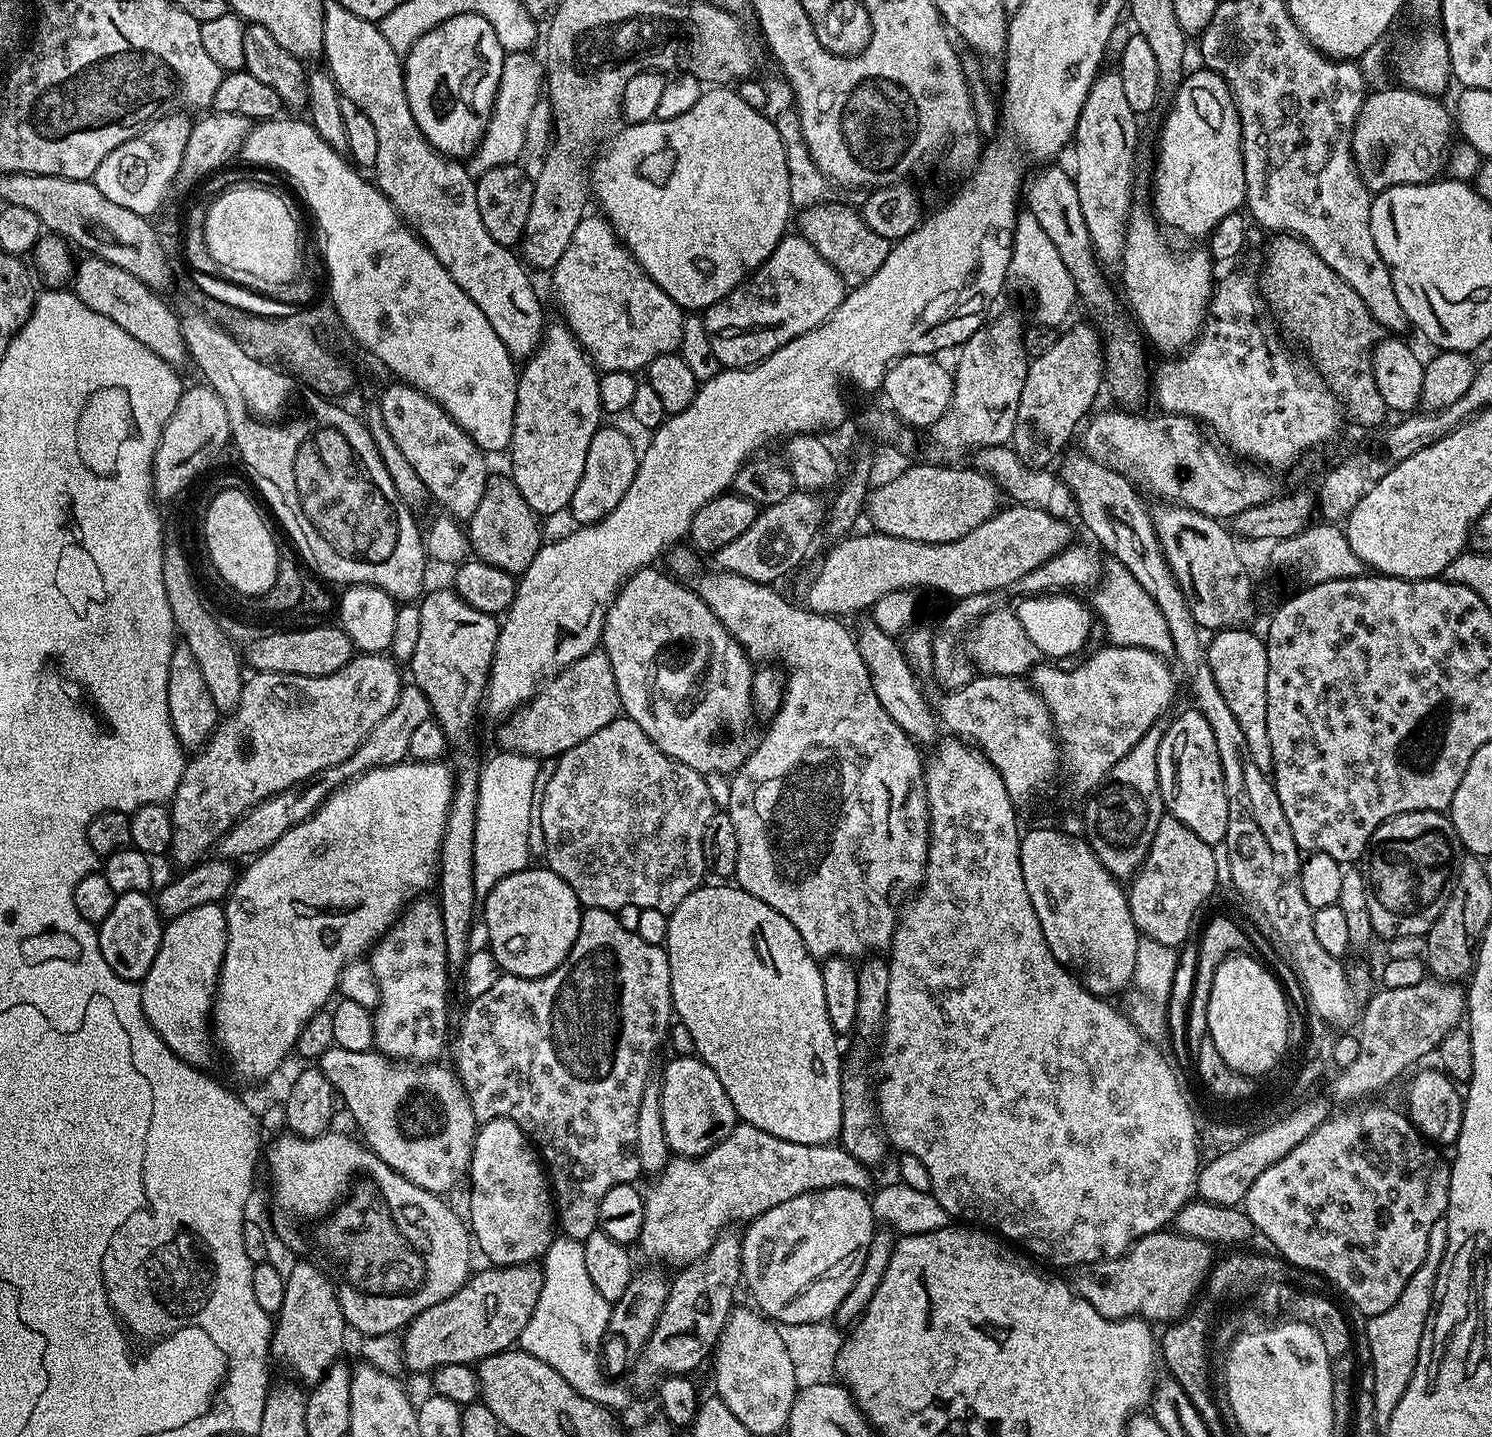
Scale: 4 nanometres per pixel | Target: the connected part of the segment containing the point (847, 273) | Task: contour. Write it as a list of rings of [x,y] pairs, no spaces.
[[[821,202],[803,209],[799,213],[800,228],[798,228],[798,232],[799,235],[806,238],[806,242],[810,242],[810,246],[814,246],[814,250],[818,250],[818,254],[822,254],[822,258],[826,258],[826,262],[830,262],[834,266],[834,270],[838,270],[838,274],[844,279],[845,285],[849,289],[854,289],[871,278],[878,271],[878,266],[882,266],[882,262],[886,262],[890,241],[874,234],[874,230],[870,230],[866,226],[863,215],[857,209],[855,212],[854,209],[847,208],[844,204],[828,203]]]

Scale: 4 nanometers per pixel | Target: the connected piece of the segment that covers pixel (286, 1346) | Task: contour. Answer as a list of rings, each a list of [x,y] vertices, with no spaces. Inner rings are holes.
[[[307,1258],[297,1259],[295,1263],[284,1277],[286,1298],[282,1298],[282,1306],[274,1320],[270,1352],[275,1363],[277,1360],[285,1364],[301,1385],[313,1386],[341,1359],[346,1325],[336,1287],[328,1275]]]

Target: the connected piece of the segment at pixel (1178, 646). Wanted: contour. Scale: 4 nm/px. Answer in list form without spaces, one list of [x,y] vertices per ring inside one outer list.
[[[1079,454],[1080,456],[1068,456],[1065,455],[1063,457],[1064,465],[1061,468],[1058,468],[1058,475],[1061,480],[1063,480],[1065,486],[1069,490],[1072,491],[1072,496],[1076,500],[1076,512],[1078,513],[1078,517],[1080,516],[1080,520],[1082,523],[1088,527],[1088,532],[1090,535],[1093,536],[1094,539],[1097,540],[1095,543],[1099,545],[1101,549],[1105,553],[1106,551],[1110,552],[1110,555],[1115,561],[1118,561],[1137,579],[1137,582],[1141,584],[1142,588],[1148,594],[1150,594],[1151,598],[1157,604],[1158,608],[1160,608],[1162,615],[1166,618],[1166,622],[1168,622],[1168,626],[1170,628],[1170,636],[1173,638],[1173,651],[1175,658],[1177,657],[1180,659],[1180,664],[1184,667],[1184,676],[1188,679],[1188,688],[1192,691],[1192,700],[1194,703],[1195,711],[1200,712],[1202,714],[1202,718],[1206,718],[1206,722],[1210,722],[1210,730],[1214,733],[1214,742],[1218,746],[1218,762],[1222,762],[1222,778],[1224,779],[1224,785],[1226,786],[1226,798],[1228,799],[1228,805],[1230,806],[1230,818],[1228,822],[1256,822],[1256,838],[1258,838],[1258,852],[1262,850],[1268,850],[1270,848],[1270,852],[1276,852],[1276,854],[1280,854],[1282,856],[1282,860],[1286,862],[1286,866],[1290,864],[1290,866],[1294,866],[1294,864],[1301,864],[1302,863],[1302,853],[1299,846],[1294,842],[1294,834],[1290,834],[1290,822],[1286,822],[1286,814],[1282,814],[1282,802],[1278,802],[1278,794],[1276,793],[1276,786],[1272,783],[1272,778],[1269,773],[1263,772],[1262,770],[1258,770],[1258,766],[1254,763],[1254,758],[1250,758],[1250,746],[1246,746],[1246,737],[1242,735],[1242,726],[1238,726],[1238,718],[1234,718],[1234,714],[1230,710],[1230,706],[1226,706],[1226,698],[1222,698],[1222,690],[1218,690],[1218,682],[1214,682],[1214,670],[1210,670],[1210,662],[1208,661],[1208,640],[1206,639],[1206,632],[1205,629],[1201,628],[1199,622],[1194,618],[1194,614],[1190,614],[1190,606],[1186,602],[1186,594],[1182,590],[1182,586],[1180,583],[1176,581],[1174,574],[1168,562],[1166,560],[1166,554],[1162,550],[1162,546],[1160,545],[1159,538],[1156,537],[1156,527],[1154,526],[1154,522],[1152,521],[1152,512],[1150,508],[1147,508],[1144,505],[1144,500],[1142,497],[1139,496],[1136,491],[1138,491],[1137,485],[1133,483],[1133,481],[1129,480],[1127,476],[1121,475],[1120,472],[1114,471],[1113,468],[1108,468],[1102,462],[1098,462],[1090,455],[1087,454]]]

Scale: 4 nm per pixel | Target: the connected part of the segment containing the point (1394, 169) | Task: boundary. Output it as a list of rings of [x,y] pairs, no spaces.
[[[1390,86],[1371,91],[1364,99],[1353,132],[1353,156],[1364,185],[1372,193],[1384,192],[1396,185],[1433,183],[1447,167],[1447,158],[1454,136],[1454,118],[1441,99],[1411,91],[1403,86]]]

